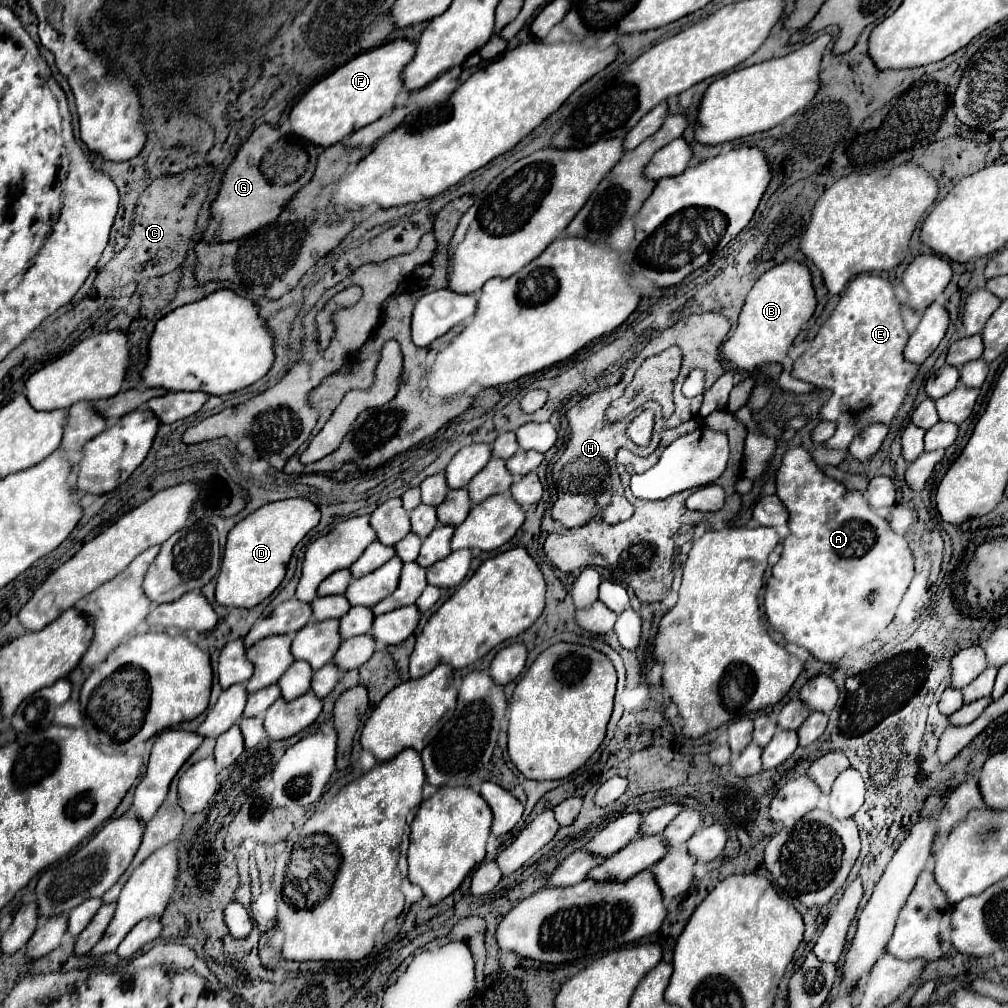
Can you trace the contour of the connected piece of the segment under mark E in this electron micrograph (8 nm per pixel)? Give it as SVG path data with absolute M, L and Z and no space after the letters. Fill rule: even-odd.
M874 274L856 276L844 290L832 316L820 326L810 348L794 360L792 376L814 386L826 386L832 390L830 400L820 410L824 420L834 420L836 434L814 450L818 464L838 466L844 460L842 450L848 450L854 434L872 422L890 424L892 416L904 402L906 388L914 380L918 366L902 358L902 350L908 342L900 316L900 302L896 300L888 280Z

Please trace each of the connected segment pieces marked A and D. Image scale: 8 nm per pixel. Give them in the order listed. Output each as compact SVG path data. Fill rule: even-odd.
M804 448L784 454L782 470L776 472L776 494L790 512L790 536L782 544L778 564L766 584L766 616L776 632L784 632L786 642L806 648L822 662L838 662L850 648L860 648L892 622L894 612L914 576L914 556L908 540L896 534L884 518L874 514L864 494L844 488L822 474Z
M304 498L266 504L240 520L228 532L228 542L224 548L216 584L216 602L220 606L254 608L264 598L268 598L282 582L294 546L318 524L318 520L318 508Z

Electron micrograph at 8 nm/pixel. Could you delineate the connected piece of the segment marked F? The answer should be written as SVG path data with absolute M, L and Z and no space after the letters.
M394 40L374 50L358 54L354 60L336 68L318 80L290 110L290 134L314 146L332 146L352 132L376 122L394 108L396 96L402 92L400 72L412 60L414 44Z

